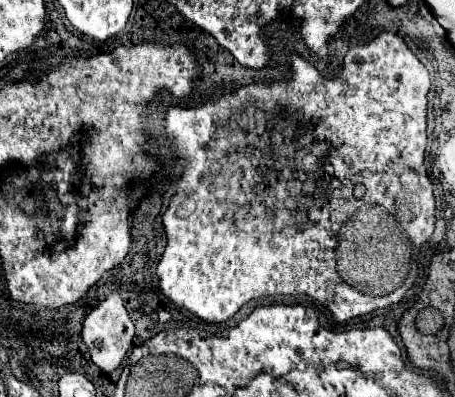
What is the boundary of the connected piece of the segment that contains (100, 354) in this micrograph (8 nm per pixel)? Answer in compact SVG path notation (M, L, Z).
M113 290L103 302L99 302L95 308L91 308L83 320L81 338L89 348L91 360L105 372L113 372L123 362L123 358L127 356L127 352L133 344L133 336L135 336L135 328L129 318L129 312L125 310L119 290Z

